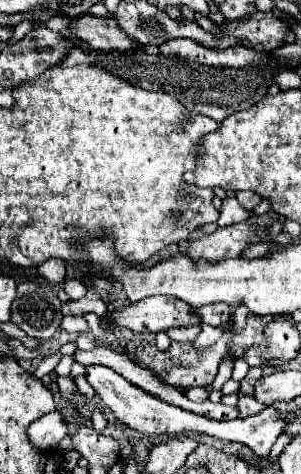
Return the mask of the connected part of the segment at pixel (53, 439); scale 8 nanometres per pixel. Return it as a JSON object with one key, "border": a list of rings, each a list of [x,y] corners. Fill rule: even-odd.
{"border":[[[50,412],[30,424],[28,438],[34,448],[38,448],[42,454],[48,454],[58,446],[66,432],[68,424],[62,420],[62,416],[58,412]]]}

